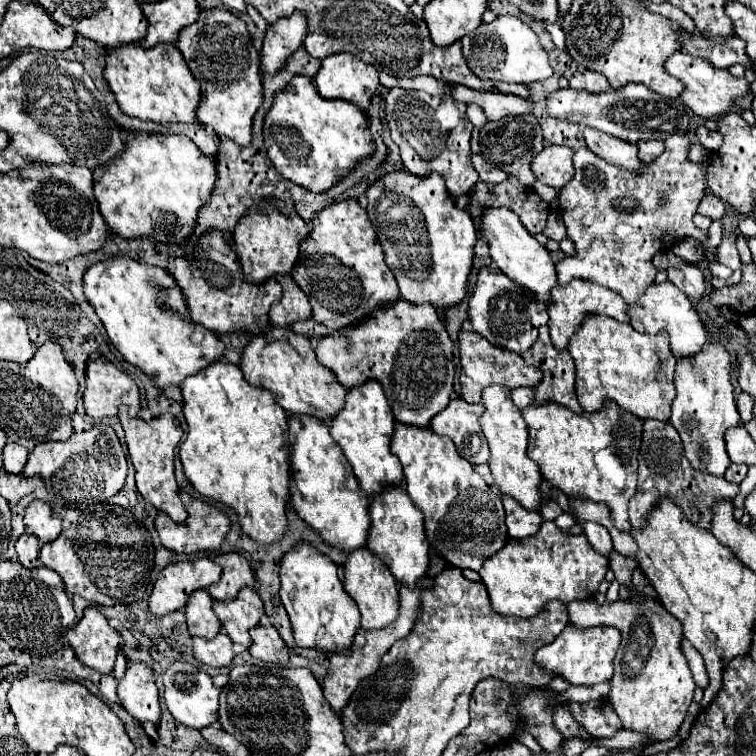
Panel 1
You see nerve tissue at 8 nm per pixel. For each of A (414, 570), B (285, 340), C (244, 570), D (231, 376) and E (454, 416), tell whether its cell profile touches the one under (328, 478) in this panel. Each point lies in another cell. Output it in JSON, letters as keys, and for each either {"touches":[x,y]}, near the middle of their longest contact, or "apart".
{"A":{"touches":[369,520]},"B":{"touches":[310,416]},"C":"apart","D":{"touches":[290,458]},"E":"apart"}

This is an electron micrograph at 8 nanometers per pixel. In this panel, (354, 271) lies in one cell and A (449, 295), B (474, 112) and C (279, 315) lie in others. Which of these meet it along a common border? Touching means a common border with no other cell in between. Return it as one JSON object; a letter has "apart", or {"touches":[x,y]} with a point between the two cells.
{"A":{"touches":[383,253]},"B":"apart","C":{"touches":[304,293]}}

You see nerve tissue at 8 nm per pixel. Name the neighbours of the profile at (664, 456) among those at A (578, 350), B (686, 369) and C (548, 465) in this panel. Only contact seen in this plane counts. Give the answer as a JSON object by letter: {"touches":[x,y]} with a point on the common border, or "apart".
{"A":{"touches":[656,420]},"B":{"touches":[687,457]},"C":{"touches":[637,474]}}

